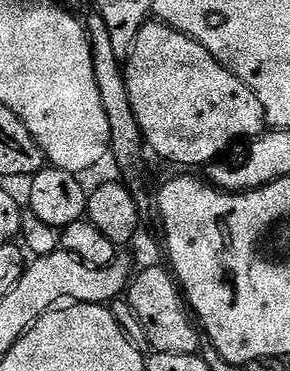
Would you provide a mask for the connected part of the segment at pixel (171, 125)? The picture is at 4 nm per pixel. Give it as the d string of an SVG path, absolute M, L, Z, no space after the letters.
M150 20L137 32L137 38L133 44L133 51L124 62L123 68L125 71L127 91L131 99L131 107L135 111L135 119L139 119L139 127L141 128L141 136L144 144L148 146L148 148L150 145L165 161L174 161L177 165L198 165L198 167L204 167L218 160L218 158L224 154L221 152L223 152L232 141L237 141L240 137L252 139L266 132L267 122L265 120L265 112L256 95L233 74L231 69L226 69L224 64L218 61L216 56L210 53L208 48L202 45L198 38L189 37L187 34L181 33L177 29L172 29L169 25L162 23L160 20Z

